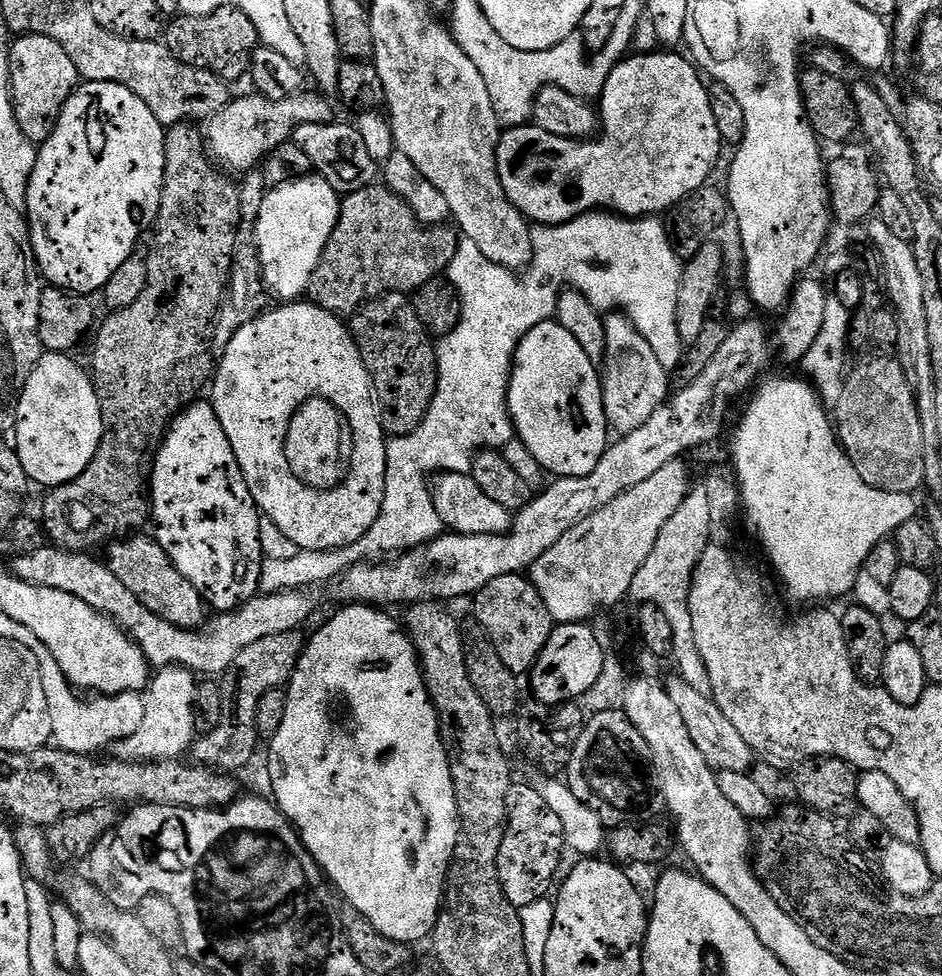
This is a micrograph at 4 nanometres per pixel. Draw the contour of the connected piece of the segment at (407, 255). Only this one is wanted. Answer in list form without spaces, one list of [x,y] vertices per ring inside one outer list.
[[[386,186],[347,193],[341,199],[338,222],[326,250],[308,283],[307,299],[330,314],[351,318],[371,300],[391,292],[413,294],[447,273],[457,243],[455,227],[423,224]]]

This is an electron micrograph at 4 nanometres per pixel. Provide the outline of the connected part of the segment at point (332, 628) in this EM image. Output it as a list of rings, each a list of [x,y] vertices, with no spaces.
[[[350,604],[341,609],[341,612],[334,613],[312,637],[307,637],[297,668],[292,671],[292,678],[286,685],[286,718],[282,718],[282,727],[270,741],[272,753],[268,756],[268,772],[272,775],[271,795],[276,807],[299,832],[304,849],[320,865],[334,888],[336,883],[335,891],[340,891],[344,895],[343,899],[355,906],[367,918],[368,923],[374,926],[374,930],[378,930],[386,938],[410,946],[418,938],[432,935],[442,911],[448,867],[452,865],[452,855],[460,837],[460,815],[454,794],[454,778],[450,774],[450,762],[440,737],[440,717],[437,716],[436,708],[426,690],[424,669],[420,667],[416,648],[401,621],[399,624],[394,617],[384,613],[387,611],[367,604]]]

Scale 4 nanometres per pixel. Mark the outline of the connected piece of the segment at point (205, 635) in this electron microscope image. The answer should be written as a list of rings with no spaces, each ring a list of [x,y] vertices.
[[[45,546],[34,550],[34,554],[15,557],[10,567],[18,578],[38,586],[50,586],[54,590],[66,590],[66,594],[82,598],[86,606],[116,621],[142,650],[149,665],[156,670],[175,666],[187,668],[189,672],[204,678],[223,677],[228,667],[235,664],[238,654],[246,650],[246,646],[254,646],[254,642],[270,635],[303,629],[303,624],[316,612],[316,600],[308,590],[258,594],[235,612],[213,615],[213,620],[211,617],[199,630],[179,628],[158,618],[158,614],[146,610],[140,599],[130,594],[130,590],[126,590],[118,578],[114,578],[107,563],[100,561],[99,564],[92,556],[95,555]]]

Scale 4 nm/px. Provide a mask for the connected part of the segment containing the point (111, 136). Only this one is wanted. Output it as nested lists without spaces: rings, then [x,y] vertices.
[[[90,81],[84,82],[72,93],[72,97],[65,102],[60,111],[60,117],[56,128],[50,134],[45,144],[39,145],[36,153],[36,165],[32,171],[32,177],[28,183],[28,203],[26,205],[26,219],[28,221],[28,235],[32,246],[35,267],[41,277],[49,285],[65,289],[77,294],[99,293],[110,282],[110,274],[126,262],[136,251],[136,243],[140,235],[151,229],[156,223],[156,215],[162,202],[162,190],[164,189],[164,167],[166,166],[166,150],[164,149],[164,137],[166,128],[154,118],[150,107],[146,102],[138,98],[137,94],[131,93],[126,86],[116,85],[114,82]]]

